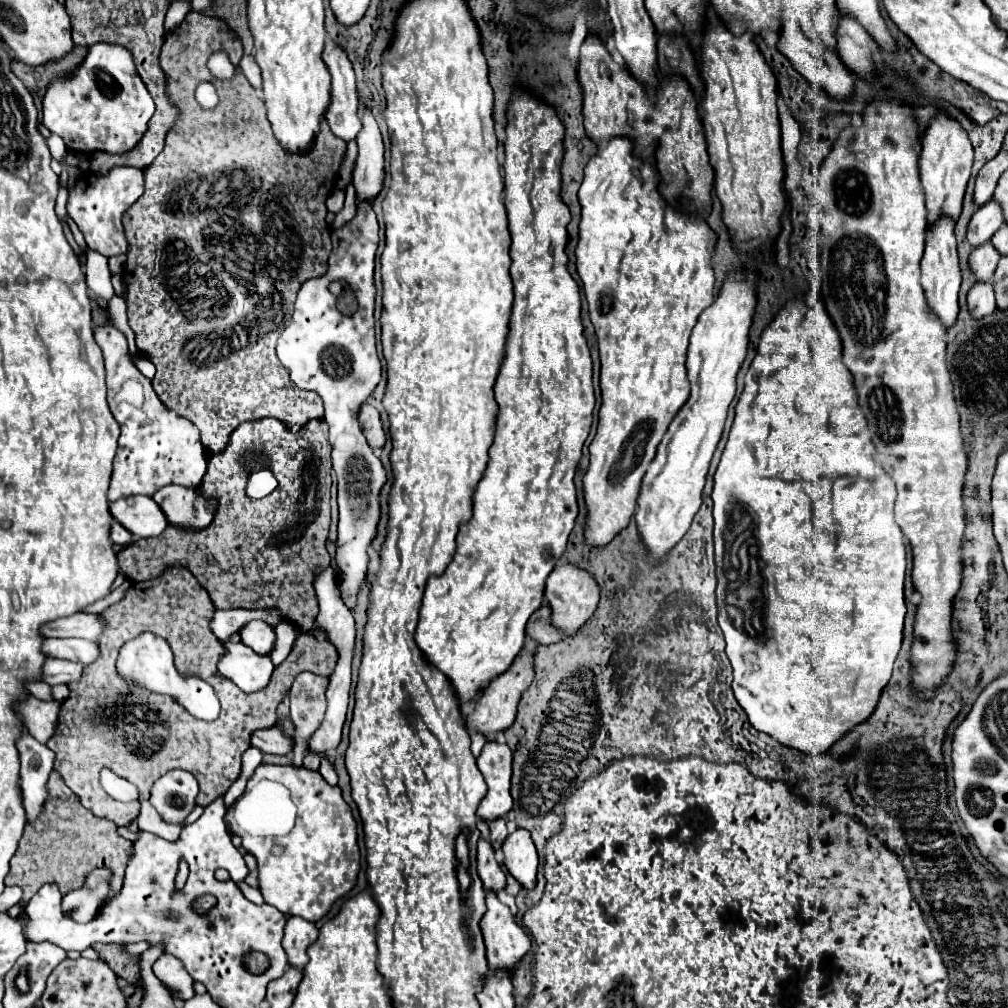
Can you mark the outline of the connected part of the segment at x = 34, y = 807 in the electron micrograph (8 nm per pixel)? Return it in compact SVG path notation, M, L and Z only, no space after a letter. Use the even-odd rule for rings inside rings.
M28 732L18 740L20 752L20 786L24 792L24 808L28 814L28 822L34 822L42 816L48 790L46 782L50 772L54 770L54 752L36 742Z

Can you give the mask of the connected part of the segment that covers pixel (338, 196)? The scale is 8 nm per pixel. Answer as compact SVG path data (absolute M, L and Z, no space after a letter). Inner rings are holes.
M336 188L336 190L328 196L328 210L336 214L336 212L342 210L342 206L344 206L344 190Z

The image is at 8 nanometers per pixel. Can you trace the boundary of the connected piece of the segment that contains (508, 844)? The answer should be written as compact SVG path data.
M516 828L506 842L502 844L504 850L504 866L508 872L524 886L534 888L536 886L536 870L538 870L538 854L534 840L530 838L528 830Z

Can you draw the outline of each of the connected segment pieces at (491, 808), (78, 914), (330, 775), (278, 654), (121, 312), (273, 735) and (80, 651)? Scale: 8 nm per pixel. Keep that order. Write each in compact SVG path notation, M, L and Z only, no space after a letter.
M486 742L482 754L476 758L476 764L488 786L488 792L478 806L478 816L484 820L494 820L508 814L512 808L512 750L498 742Z
M92 870L82 888L70 890L62 898L62 912L74 922L90 922L110 892L110 870Z
M322 754L320 774L322 774L322 776L326 776L326 780L328 780L330 784L336 784L336 782L338 782L338 778L336 778L336 770L334 770L334 764L332 764L332 760L328 760L328 758L326 758L326 754Z
M290 622L278 624L278 626L274 628L274 632L276 632L276 646L274 646L274 652L270 654L270 658L272 658L274 666L278 666L278 664L282 664L282 662L286 660L286 656L290 654L292 644L294 644L294 638L296 638L296 632L294 632L294 628L292 628Z
M115 294L109 301L108 311L113 319L113 325L126 336L129 353L131 356L136 355L135 334L128 324L125 298Z
M280 728L256 730L256 734L250 736L250 744L270 754L288 754L292 750L292 742L280 732Z
M48 638L48 642L44 644L44 648L48 656L52 658L66 658L72 662L80 662L80 664L92 664L100 650L96 642L86 642L80 638L66 638L66 640L56 640L56 638Z

